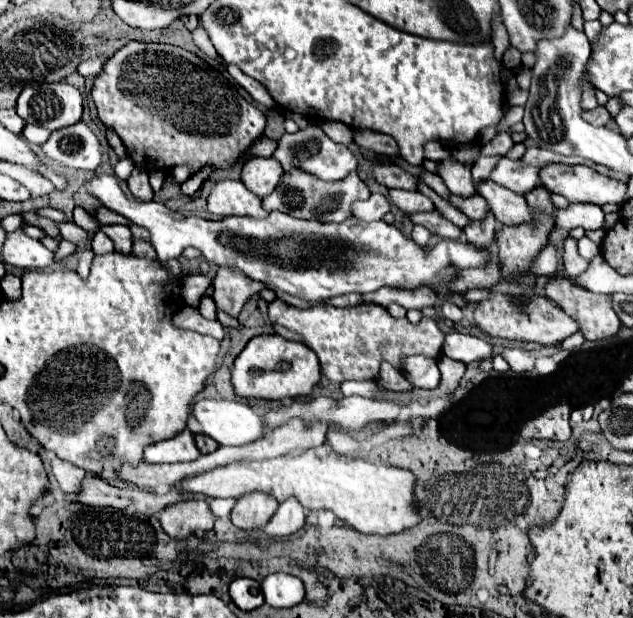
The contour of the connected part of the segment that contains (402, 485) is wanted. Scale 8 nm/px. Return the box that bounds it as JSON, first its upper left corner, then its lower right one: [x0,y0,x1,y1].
[174,442,420,534]

